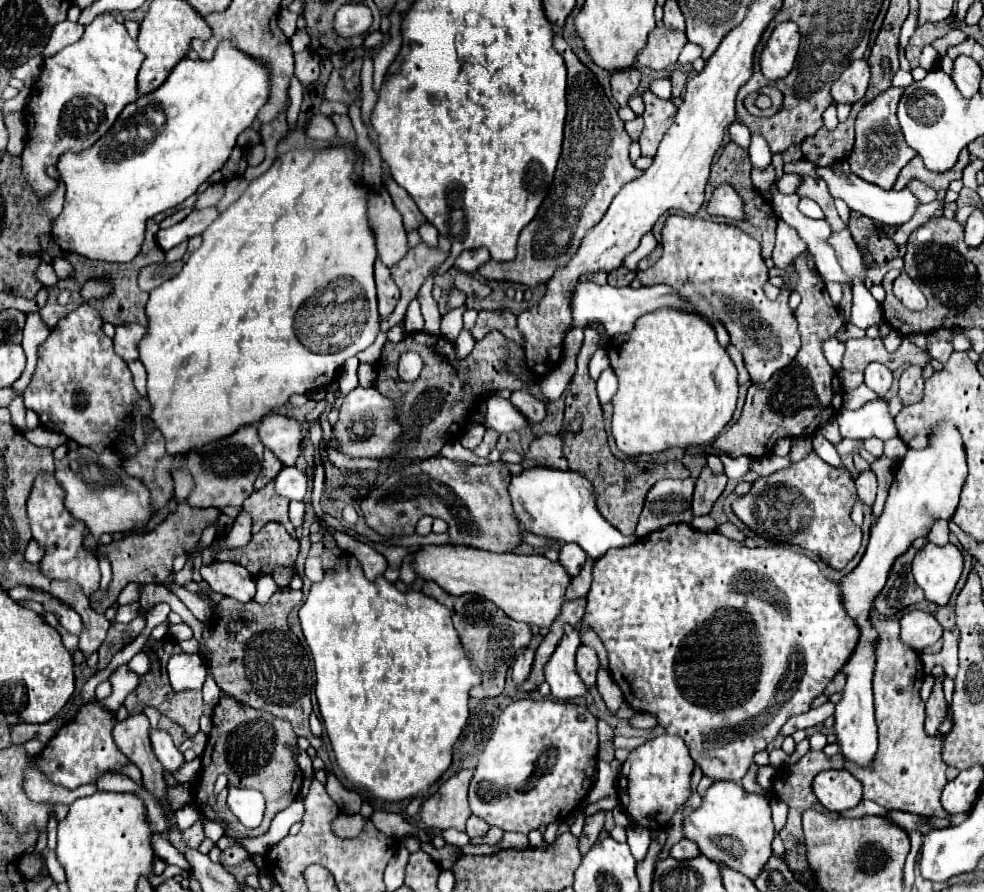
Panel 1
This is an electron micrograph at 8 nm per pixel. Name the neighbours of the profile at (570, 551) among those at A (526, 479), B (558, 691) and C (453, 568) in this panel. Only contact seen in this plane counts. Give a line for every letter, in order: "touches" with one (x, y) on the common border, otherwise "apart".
A: touches (577, 545)
B: apart
C: touches (564, 569)

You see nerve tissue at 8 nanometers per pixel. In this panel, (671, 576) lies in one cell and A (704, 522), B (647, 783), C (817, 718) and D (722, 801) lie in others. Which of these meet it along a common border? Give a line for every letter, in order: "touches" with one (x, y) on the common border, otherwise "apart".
A: touches (701, 530)
B: touches (684, 744)
C: touches (793, 715)
D: touches (728, 780)

